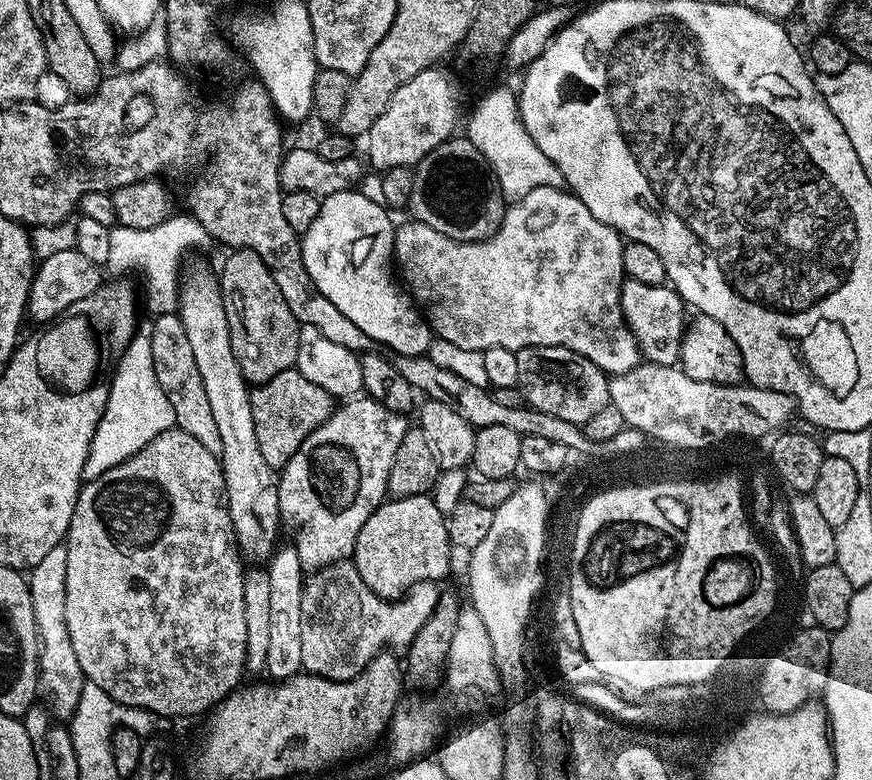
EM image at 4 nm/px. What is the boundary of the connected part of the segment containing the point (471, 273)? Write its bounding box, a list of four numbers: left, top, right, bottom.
[394,186,641,377]

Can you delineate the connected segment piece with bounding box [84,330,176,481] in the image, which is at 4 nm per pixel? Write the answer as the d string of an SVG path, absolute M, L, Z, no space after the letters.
M137 331L128 344L128 349L119 353L118 360L120 365L117 366L116 373L110 376L104 413L90 442L84 467L85 481L97 480L102 474L106 474L106 470L141 452L147 444L158 438L158 434L176 427L174 406L170 406L170 398L162 394L162 386L158 386L158 378L154 374L151 331Z

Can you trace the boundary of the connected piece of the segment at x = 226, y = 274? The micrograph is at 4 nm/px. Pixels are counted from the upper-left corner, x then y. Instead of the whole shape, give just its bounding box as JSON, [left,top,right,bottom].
[218,248,302,385]

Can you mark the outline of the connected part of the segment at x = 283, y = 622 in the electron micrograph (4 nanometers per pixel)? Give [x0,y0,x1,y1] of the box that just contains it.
[266,545,305,680]

